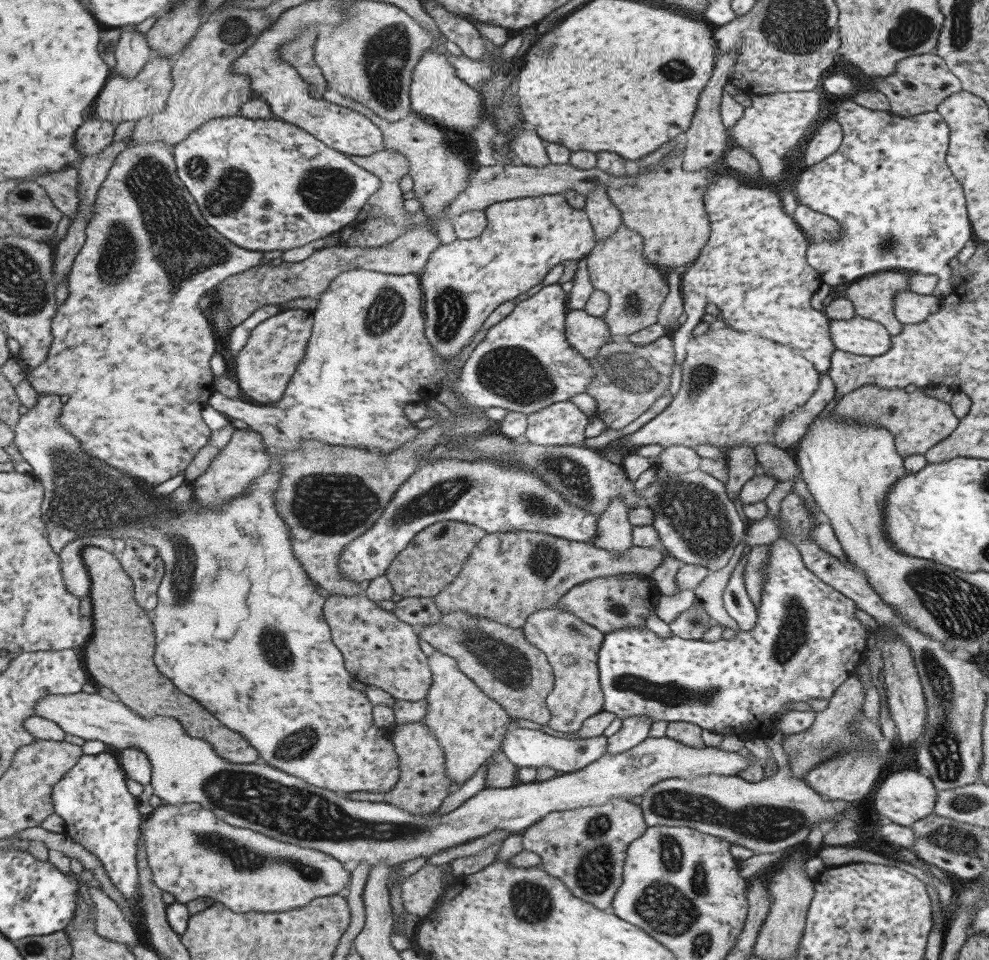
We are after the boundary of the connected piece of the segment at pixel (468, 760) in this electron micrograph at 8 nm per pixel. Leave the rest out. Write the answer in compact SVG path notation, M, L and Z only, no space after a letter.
M435 649L429 658L433 684L426 694L427 713L421 722L427 726L445 759L445 774L449 782L460 787L469 780L477 768L500 748L510 720L500 703L491 700L462 670L456 660L443 651Z

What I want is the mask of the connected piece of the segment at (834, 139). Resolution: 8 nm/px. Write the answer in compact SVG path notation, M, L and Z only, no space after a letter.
M822 119L805 144L803 164L810 167L833 154L841 144L842 136L843 133L837 121Z

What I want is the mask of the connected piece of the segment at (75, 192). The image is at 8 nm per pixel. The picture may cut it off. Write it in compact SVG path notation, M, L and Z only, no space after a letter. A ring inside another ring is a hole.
M72 167L55 171L54 173L39 175L34 179L53 199L59 210L64 212L64 216L76 219L81 206L79 196L80 174Z

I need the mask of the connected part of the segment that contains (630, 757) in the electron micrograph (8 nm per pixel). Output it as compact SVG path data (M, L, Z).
M78 692L68 695L49 695L36 704L35 718L51 720L61 726L65 733L84 739L85 742L99 740L109 747L117 750L125 748L139 748L147 754L153 765L154 794L171 805L182 803L199 803L209 810L215 811L220 819L236 827L259 831L281 842L289 842L301 847L313 848L339 859L341 862L351 860L366 860L369 865L375 866L379 861L393 866L413 858L427 860L441 850L465 844L469 840L483 836L495 829L521 834L528 826L535 824L547 813L573 810L583 806L605 804L612 798L628 800L633 796L642 796L649 787L665 779L697 779L707 775L736 776L748 762L742 752L723 752L715 747L689 747L679 744L671 738L645 738L636 746L619 754L605 754L591 764L578 771L563 773L559 777L547 781L521 783L514 787L484 788L468 798L451 812L439 817L431 814L413 816L401 810L398 806L383 801L355 801L346 797L346 793L339 793L313 786L303 779L296 778L273 766L264 764L235 764L219 757L211 743L191 737L181 721L169 716L157 716L155 719L145 719L145 716L136 714L131 707L123 701L111 701L103 698L97 692L88 694Z

